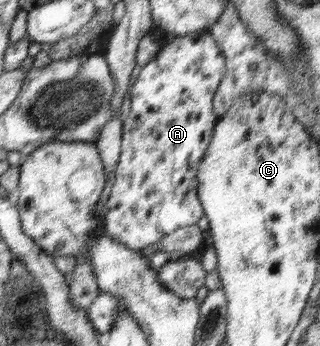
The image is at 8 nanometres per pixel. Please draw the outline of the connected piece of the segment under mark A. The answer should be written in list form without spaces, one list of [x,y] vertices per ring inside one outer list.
[[[207,30],[195,31],[176,37],[171,43],[165,43],[161,52],[151,62],[140,68],[137,79],[131,88],[131,109],[123,121],[121,156],[117,158],[115,180],[113,180],[113,187],[111,188],[109,198],[107,198],[107,203],[103,207],[104,228],[109,238],[125,244],[127,248],[141,250],[157,242],[167,234],[174,232],[177,228],[197,224],[197,221],[203,218],[203,207],[201,207],[201,201],[197,197],[197,188],[199,188],[197,170],[199,170],[199,162],[203,160],[203,154],[205,154],[205,150],[207,150],[207,146],[209,146],[209,142],[211,142],[211,138],[214,136],[217,116],[213,114],[213,97],[217,87],[220,85],[221,79],[223,79],[224,72],[225,56],[223,56],[221,48],[219,48],[219,45]]]

